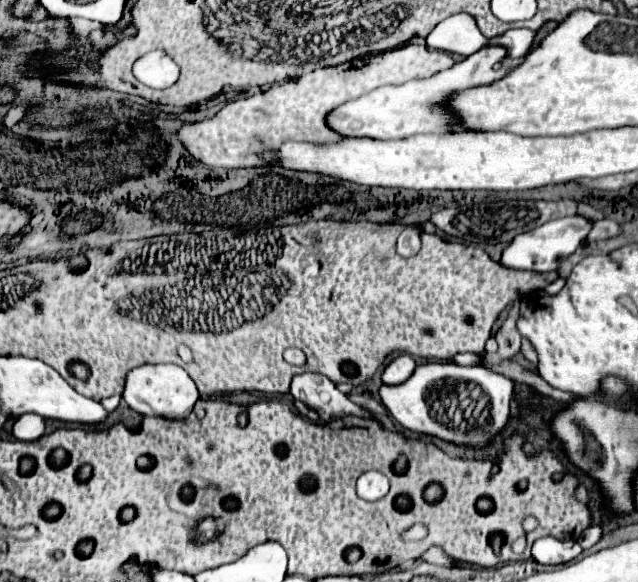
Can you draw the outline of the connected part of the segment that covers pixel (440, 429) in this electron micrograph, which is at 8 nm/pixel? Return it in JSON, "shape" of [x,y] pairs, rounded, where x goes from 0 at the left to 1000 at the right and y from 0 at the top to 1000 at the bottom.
{"shape":[[[680,622],[655,629],[649,646],[627,663],[599,660],[596,684],[611,715],[636,739],[752,773],[768,766],[768,756],[784,749],[796,732],[803,674],[806,653],[759,629]]]}

